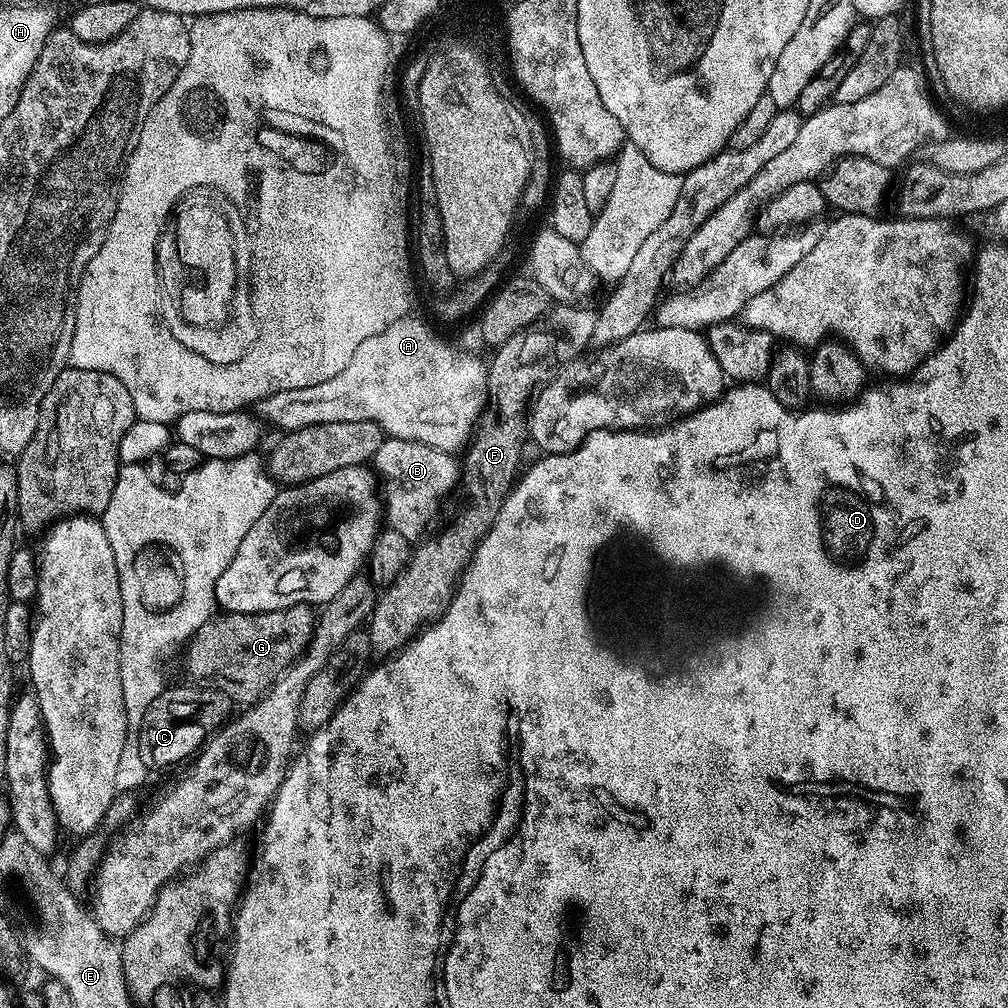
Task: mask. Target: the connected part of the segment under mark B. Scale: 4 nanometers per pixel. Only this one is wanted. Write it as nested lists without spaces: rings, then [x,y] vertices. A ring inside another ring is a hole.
[[[385,438],[382,446],[378,446],[374,472],[382,485],[382,516],[383,519],[384,516],[388,519],[387,527],[398,531],[410,542],[421,535],[419,532],[431,522],[432,515],[439,510],[440,499],[455,484],[457,487],[462,476],[461,465],[453,453],[434,450],[434,446],[422,446],[422,442],[391,438]]]

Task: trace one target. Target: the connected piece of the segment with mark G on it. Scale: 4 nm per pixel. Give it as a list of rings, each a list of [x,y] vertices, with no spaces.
[[[299,604],[262,614],[213,615],[201,628],[195,629],[192,639],[187,641],[184,664],[196,679],[193,681],[229,680],[242,695],[249,696],[249,701],[255,702],[304,655],[314,631],[312,612],[309,605]]]

